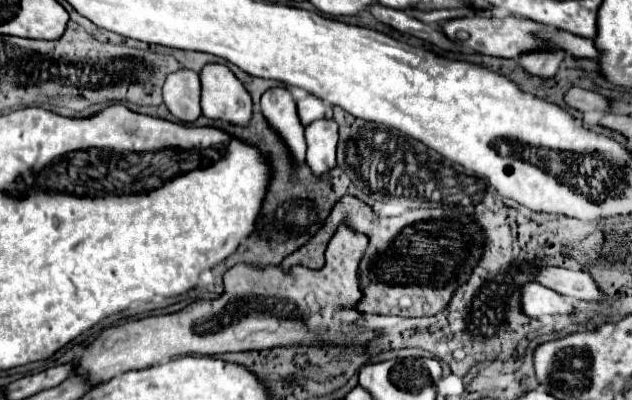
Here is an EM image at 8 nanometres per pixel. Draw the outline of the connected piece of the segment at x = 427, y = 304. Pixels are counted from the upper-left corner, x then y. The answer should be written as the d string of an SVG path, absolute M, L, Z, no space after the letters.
M344 195L328 215L326 223L318 233L302 245L298 251L282 261L284 271L294 263L306 265L310 269L320 269L324 265L324 251L334 235L336 227L348 221L354 229L368 233L370 243L366 247L360 283L362 283L362 303L358 311L378 313L378 315L402 315L402 317L422 317L436 315L444 311L458 287L462 287L484 253L484 229L468 213L448 213L444 209L412 209L396 217L380 217L370 205L354 195Z

